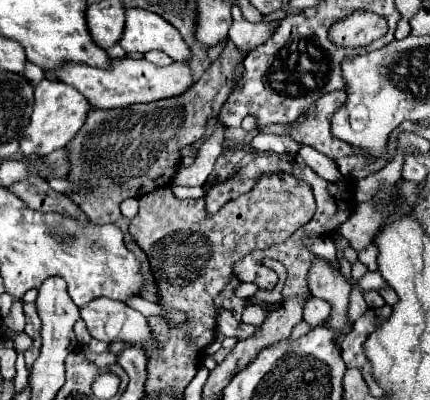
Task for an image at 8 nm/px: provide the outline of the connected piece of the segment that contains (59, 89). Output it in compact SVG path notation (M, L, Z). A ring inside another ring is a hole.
M42 79L34 89L34 111L30 115L30 123L20 137L22 155L24 157L32 157L32 155L46 157L52 151L64 147L86 121L88 109L90 109L90 105L88 105L86 97L82 97L74 87L70 87L62 81Z

